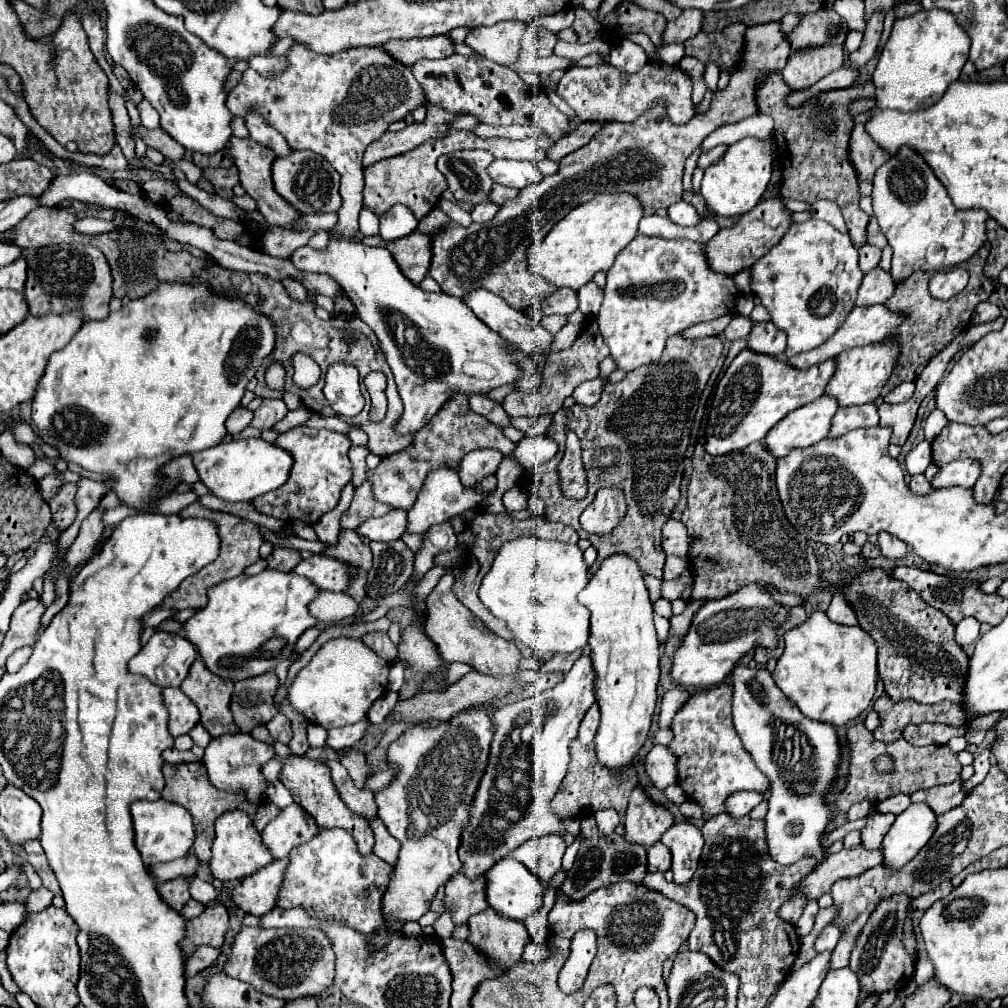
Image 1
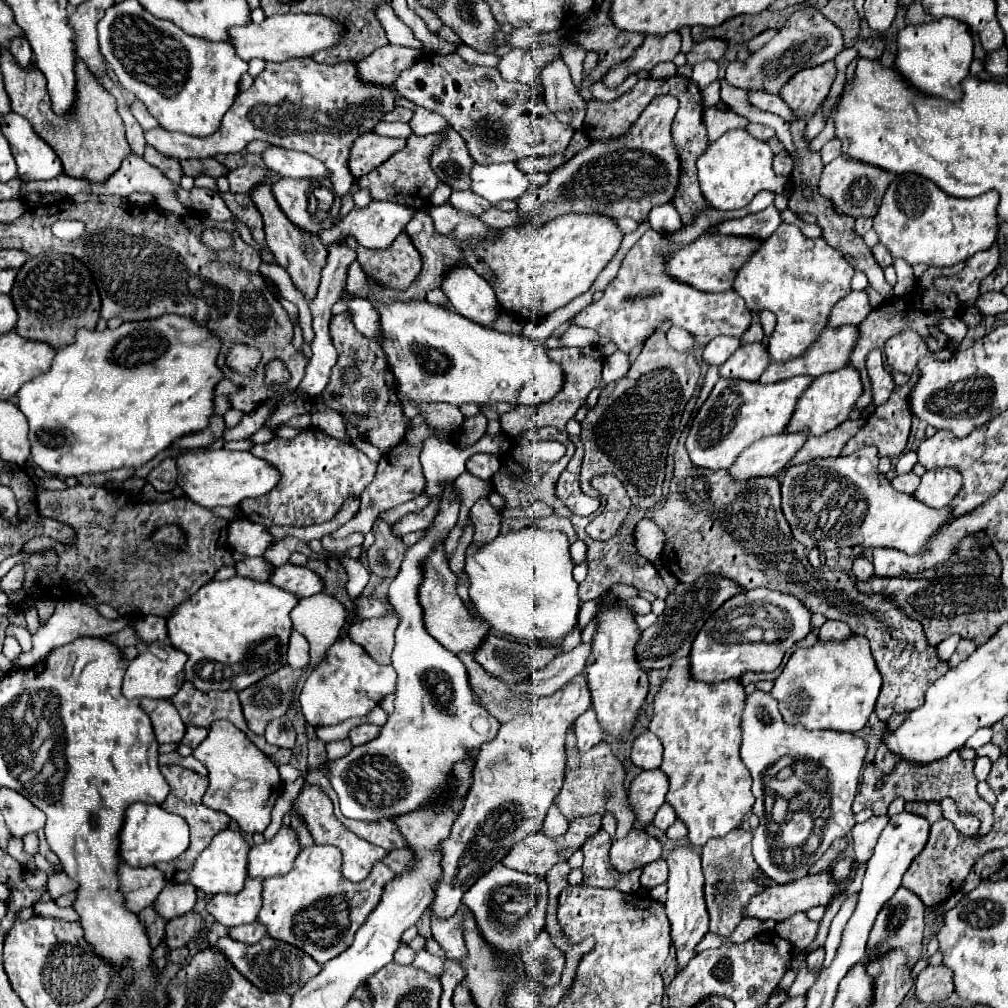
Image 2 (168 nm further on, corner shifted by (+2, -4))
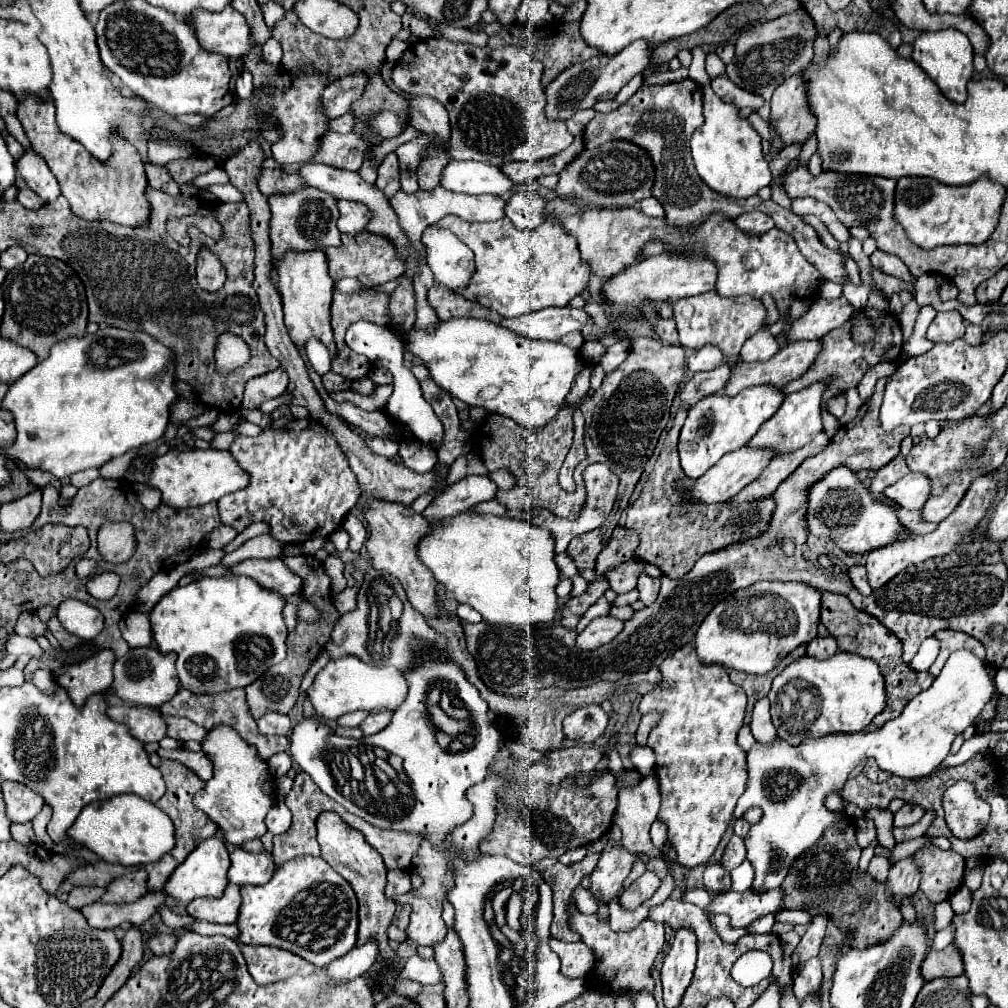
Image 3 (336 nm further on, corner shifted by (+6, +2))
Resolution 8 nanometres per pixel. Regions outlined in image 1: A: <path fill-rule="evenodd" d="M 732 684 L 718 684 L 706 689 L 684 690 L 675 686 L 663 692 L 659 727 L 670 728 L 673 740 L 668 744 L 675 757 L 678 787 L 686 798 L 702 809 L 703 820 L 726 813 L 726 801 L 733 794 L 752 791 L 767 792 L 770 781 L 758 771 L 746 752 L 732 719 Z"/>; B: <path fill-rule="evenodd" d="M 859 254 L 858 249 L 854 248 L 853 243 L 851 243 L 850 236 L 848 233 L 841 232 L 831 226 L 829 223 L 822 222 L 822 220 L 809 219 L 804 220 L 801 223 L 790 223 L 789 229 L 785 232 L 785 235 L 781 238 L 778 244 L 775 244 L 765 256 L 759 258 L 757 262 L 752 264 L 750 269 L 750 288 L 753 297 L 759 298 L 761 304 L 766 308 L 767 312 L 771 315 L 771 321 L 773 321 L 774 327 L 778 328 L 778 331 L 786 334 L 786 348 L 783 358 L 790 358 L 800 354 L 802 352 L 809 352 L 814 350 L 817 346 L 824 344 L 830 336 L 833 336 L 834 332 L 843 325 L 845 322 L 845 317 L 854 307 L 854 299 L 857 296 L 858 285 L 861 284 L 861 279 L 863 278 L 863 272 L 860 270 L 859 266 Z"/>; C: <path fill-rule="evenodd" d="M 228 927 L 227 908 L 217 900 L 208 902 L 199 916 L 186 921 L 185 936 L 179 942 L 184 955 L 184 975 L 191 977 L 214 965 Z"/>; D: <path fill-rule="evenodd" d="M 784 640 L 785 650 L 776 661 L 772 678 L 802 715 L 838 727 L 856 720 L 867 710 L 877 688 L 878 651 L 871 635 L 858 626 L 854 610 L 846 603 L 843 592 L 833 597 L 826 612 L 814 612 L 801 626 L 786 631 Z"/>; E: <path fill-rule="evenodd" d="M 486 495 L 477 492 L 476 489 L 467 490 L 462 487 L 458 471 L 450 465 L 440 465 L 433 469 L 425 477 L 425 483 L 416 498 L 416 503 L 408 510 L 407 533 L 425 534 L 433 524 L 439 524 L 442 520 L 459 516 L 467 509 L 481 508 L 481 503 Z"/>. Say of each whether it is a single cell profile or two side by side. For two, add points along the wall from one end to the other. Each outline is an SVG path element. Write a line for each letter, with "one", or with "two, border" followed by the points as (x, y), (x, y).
A: two, border (691, 691), (688, 698), (671, 716), (670, 727)
B: one
C: two, border (219, 949), (201, 943), (184, 957)
D: two, border (826, 612), (825, 614), (837, 624), (845, 626), (857, 625)
E: one

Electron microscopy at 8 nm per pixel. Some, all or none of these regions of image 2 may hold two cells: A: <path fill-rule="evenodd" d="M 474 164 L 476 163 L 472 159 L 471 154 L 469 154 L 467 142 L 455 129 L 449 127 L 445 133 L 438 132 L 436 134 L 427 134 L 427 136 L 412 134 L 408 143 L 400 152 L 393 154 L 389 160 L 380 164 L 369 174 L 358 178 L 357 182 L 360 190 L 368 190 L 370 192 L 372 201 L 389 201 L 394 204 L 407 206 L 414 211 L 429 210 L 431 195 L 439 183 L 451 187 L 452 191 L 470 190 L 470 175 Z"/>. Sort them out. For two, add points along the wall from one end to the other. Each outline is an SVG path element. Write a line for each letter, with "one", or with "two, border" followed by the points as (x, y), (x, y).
A: two, border (444, 133), (439, 141), (439, 145), (430, 155), (430, 168), (440, 182)

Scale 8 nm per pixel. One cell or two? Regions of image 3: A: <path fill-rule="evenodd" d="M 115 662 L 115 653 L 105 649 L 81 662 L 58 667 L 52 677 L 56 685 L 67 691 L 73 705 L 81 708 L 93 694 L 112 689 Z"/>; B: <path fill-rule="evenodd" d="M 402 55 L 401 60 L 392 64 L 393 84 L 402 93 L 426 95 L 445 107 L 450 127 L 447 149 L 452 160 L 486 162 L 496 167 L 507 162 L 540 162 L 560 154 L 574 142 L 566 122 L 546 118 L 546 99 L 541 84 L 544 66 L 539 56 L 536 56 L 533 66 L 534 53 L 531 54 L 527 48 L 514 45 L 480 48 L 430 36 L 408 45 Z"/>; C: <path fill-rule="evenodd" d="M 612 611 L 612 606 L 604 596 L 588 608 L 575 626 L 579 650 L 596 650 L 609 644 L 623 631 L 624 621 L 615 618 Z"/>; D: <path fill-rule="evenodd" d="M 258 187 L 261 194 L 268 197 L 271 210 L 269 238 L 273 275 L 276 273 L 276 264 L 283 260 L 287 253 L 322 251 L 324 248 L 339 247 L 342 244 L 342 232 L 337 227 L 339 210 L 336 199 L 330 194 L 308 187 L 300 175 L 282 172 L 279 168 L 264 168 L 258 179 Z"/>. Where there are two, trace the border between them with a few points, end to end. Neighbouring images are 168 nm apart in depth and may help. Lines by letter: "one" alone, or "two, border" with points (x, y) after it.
A: one
B: one
C: two, border (611, 614), (595, 617), (578, 634)
D: two, border (307, 187), (305, 186), (292, 193), (274, 194), (268, 197)

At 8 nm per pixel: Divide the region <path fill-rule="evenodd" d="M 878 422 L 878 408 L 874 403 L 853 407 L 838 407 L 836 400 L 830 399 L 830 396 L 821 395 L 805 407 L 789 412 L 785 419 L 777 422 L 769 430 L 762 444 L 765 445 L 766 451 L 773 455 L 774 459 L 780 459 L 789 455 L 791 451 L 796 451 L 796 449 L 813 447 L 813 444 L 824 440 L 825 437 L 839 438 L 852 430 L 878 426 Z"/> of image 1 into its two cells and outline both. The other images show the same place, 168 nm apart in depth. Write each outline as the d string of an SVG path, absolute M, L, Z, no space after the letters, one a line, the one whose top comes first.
M821 395L814 402L807 404L805 407L797 408L796 411L789 412L785 419L780 420L765 435L762 444L765 445L766 451L773 455L774 459L784 458L791 451L796 449L805 449L813 447L813 444L824 440L829 432L833 416L837 413L838 405L836 400L830 399L830 396Z
M874 403L853 407L838 407L826 438L839 438L852 430L878 426L878 422L878 408Z

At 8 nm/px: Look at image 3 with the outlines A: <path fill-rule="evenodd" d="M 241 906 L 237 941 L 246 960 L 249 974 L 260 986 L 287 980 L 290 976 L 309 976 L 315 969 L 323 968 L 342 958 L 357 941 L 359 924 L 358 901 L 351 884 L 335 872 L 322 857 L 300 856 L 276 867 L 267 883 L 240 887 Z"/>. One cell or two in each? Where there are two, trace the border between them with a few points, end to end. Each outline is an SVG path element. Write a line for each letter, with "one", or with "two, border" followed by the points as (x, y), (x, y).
A: two, border (240, 945), (264, 944), (286, 949), (306, 959), (316, 968)

